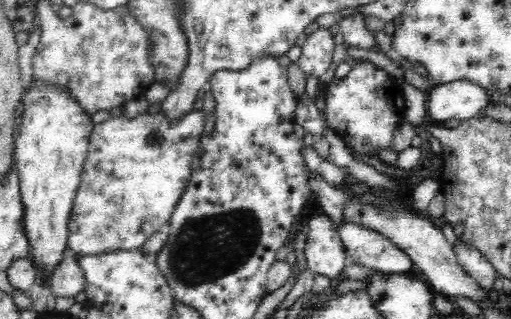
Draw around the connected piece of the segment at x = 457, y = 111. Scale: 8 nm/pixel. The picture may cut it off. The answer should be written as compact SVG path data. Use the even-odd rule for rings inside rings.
M466 80L432 86L427 95L431 124L442 124L449 119L471 119L491 103L489 92Z

